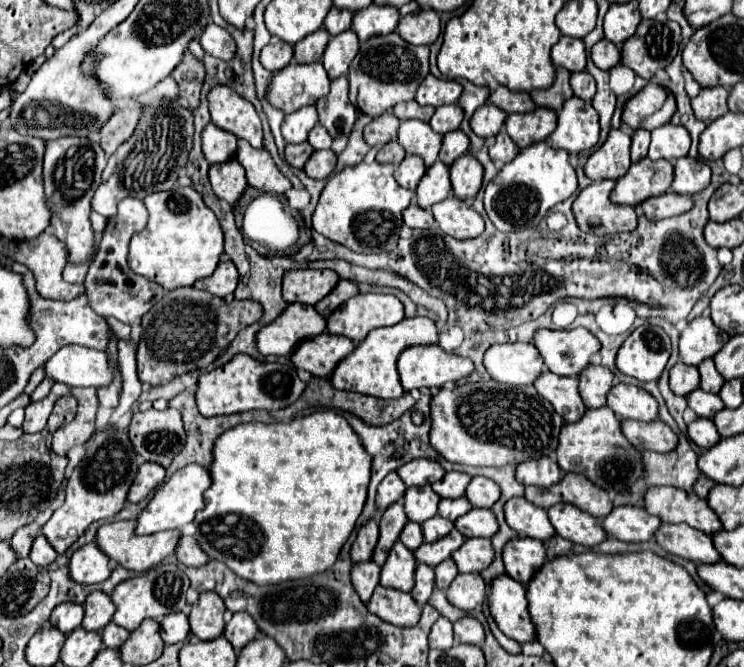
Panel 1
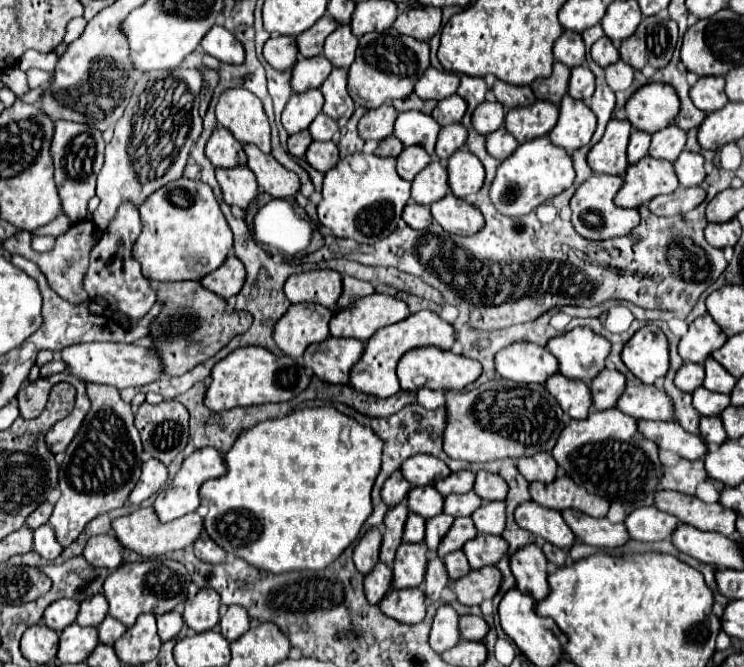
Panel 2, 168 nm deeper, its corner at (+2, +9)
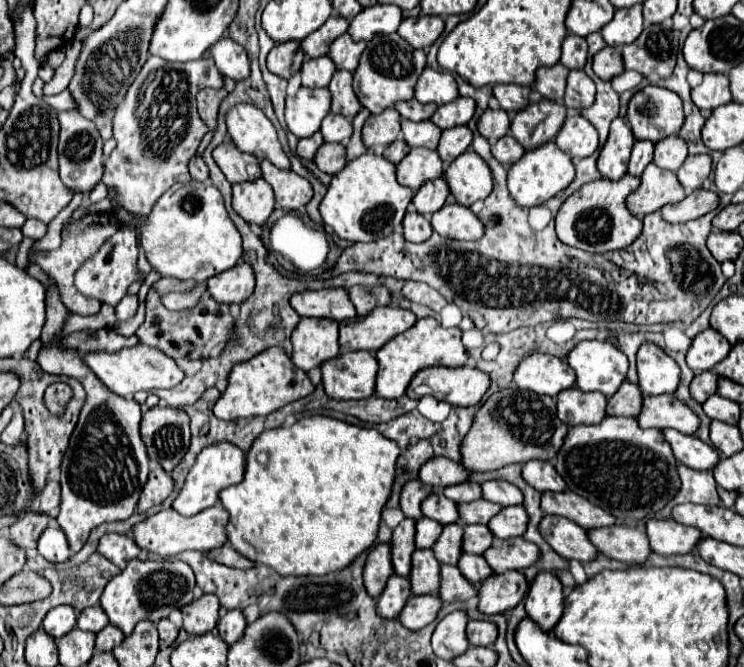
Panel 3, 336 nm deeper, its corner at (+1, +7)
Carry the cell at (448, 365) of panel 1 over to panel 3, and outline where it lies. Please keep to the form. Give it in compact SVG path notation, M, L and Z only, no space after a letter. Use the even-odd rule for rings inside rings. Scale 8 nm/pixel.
M430 367L416 373L406 395L410 399L422 399L430 395L438 401L446 401L454 407L472 407L482 401L482 395L490 387L490 377L474 367Z

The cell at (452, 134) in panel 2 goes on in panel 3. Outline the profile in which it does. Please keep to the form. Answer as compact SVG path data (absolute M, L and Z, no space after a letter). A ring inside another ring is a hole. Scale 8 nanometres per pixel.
M468 127L444 129L438 145L438 155L446 165L450 165L458 155L470 149L470 143L472 143L472 131Z

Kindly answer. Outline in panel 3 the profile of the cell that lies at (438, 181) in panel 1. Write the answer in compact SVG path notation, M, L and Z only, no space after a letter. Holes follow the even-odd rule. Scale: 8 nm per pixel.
M432 179L426 181L414 195L412 203L416 207L416 211L424 217L430 217L432 213L436 213L438 209L442 209L442 205L446 203L450 191L444 179Z

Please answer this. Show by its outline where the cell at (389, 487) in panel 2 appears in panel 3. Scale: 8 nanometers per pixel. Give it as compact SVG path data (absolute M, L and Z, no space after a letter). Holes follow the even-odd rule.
M408 481L406 487L402 489L402 495L400 495L400 509L406 517L410 519L420 519L422 517L422 511L420 511L420 505L422 501L434 493L434 487L432 485L426 485L422 481Z

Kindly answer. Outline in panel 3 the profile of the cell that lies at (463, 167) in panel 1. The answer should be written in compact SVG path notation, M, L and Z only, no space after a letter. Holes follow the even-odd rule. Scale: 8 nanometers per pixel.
M462 153L446 169L444 179L450 187L456 203L470 207L478 199L486 199L492 193L492 173L486 161L474 153Z

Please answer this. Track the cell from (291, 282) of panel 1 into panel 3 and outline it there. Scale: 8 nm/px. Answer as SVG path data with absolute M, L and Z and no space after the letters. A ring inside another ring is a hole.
M320 289L320 291L296 293L290 299L290 305L302 317L324 317L338 323L358 317L344 289Z

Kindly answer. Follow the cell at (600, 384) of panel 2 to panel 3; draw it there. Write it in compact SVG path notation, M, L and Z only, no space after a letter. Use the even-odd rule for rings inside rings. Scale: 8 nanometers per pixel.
M624 381L624 385L618 389L614 397L608 399L608 415L626 415L626 417L638 417L638 411L642 411L642 397L638 385Z

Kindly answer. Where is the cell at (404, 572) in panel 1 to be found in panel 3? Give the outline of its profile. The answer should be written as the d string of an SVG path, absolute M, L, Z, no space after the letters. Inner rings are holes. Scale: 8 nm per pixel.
M416 549L414 551L410 583L412 583L412 593L414 595L438 593L440 563L430 549Z

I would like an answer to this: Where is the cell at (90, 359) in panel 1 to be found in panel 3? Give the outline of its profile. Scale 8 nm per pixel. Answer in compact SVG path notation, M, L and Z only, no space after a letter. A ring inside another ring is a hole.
M140 343L134 347L120 349L116 353L106 353L106 351L86 353L84 363L98 375L100 381L104 381L106 387L110 387L110 391L114 391L116 395L122 395L122 397L132 397L136 391L150 393L154 389L172 389L184 379L184 371L176 365L176 361L172 357L168 357L160 349L140 345Z

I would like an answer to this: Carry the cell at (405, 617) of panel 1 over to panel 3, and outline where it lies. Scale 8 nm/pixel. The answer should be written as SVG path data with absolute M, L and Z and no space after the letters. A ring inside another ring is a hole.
M414 595L408 599L398 619L406 629L418 631L430 625L438 617L440 607L442 607L442 599L438 595L418 595L418 597Z

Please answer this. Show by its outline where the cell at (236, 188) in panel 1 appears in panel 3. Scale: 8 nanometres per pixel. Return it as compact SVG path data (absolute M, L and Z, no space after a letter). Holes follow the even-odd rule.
M258 179L254 183L236 183L232 189L234 211L242 215L248 223L264 225L274 211L274 191L270 189L270 185L264 179Z

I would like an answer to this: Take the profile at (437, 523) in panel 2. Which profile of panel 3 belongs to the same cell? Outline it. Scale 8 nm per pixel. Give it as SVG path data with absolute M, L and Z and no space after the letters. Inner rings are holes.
M458 523L444 527L442 535L438 537L438 541L432 547L432 551L440 563L458 565L458 559L464 553L462 551L462 535L464 535L464 529Z

